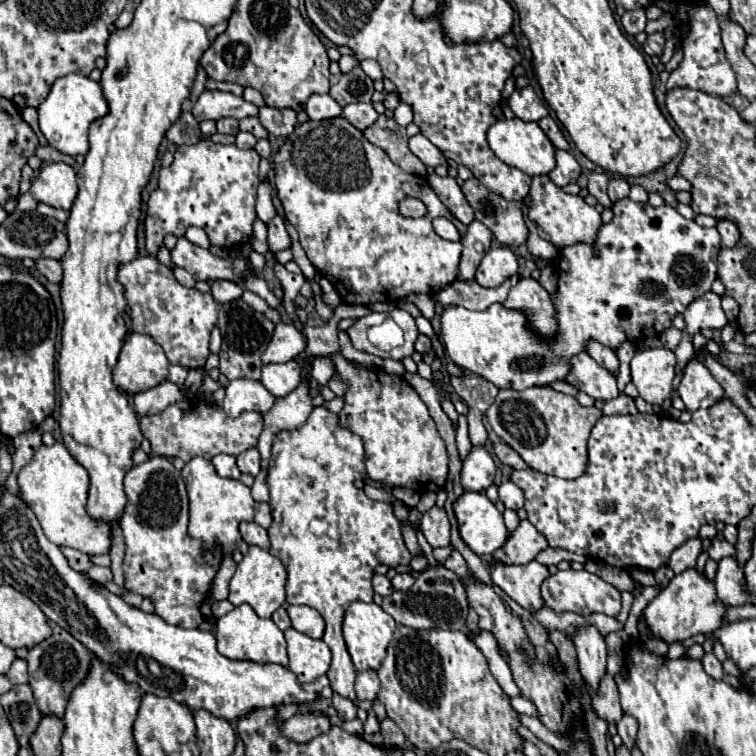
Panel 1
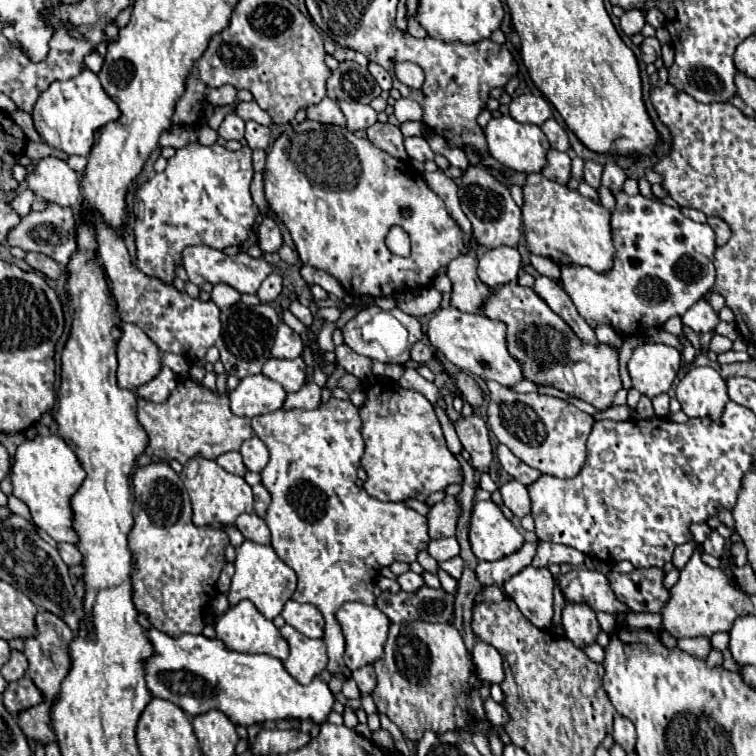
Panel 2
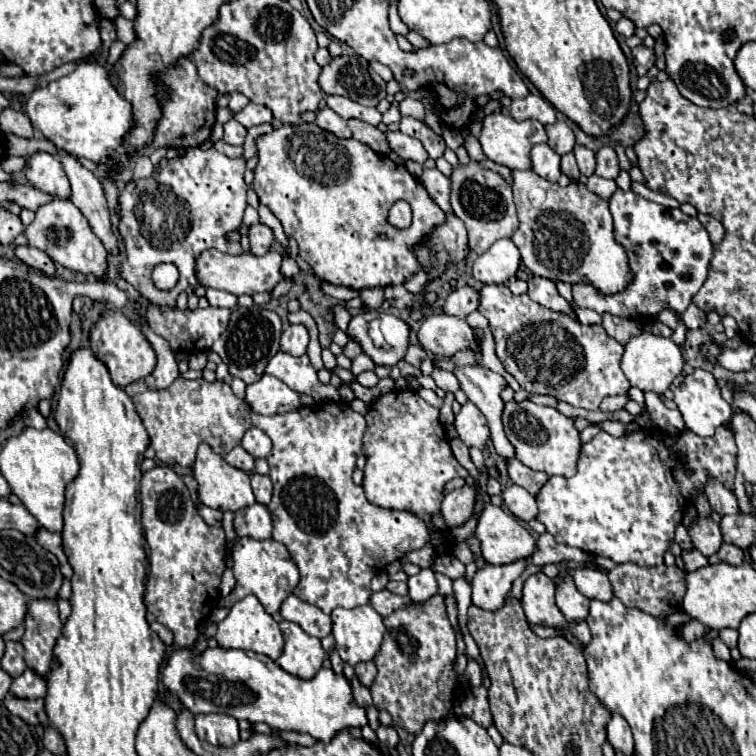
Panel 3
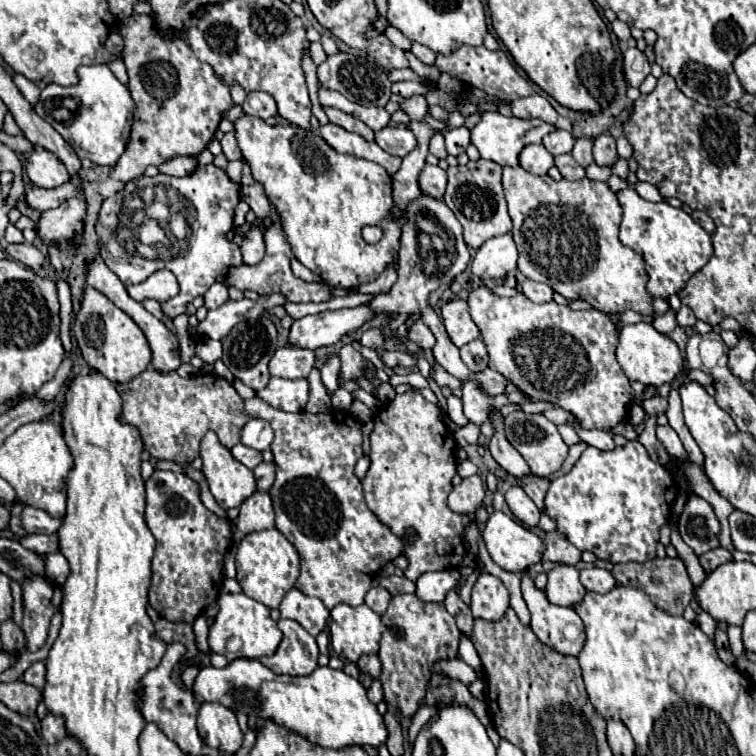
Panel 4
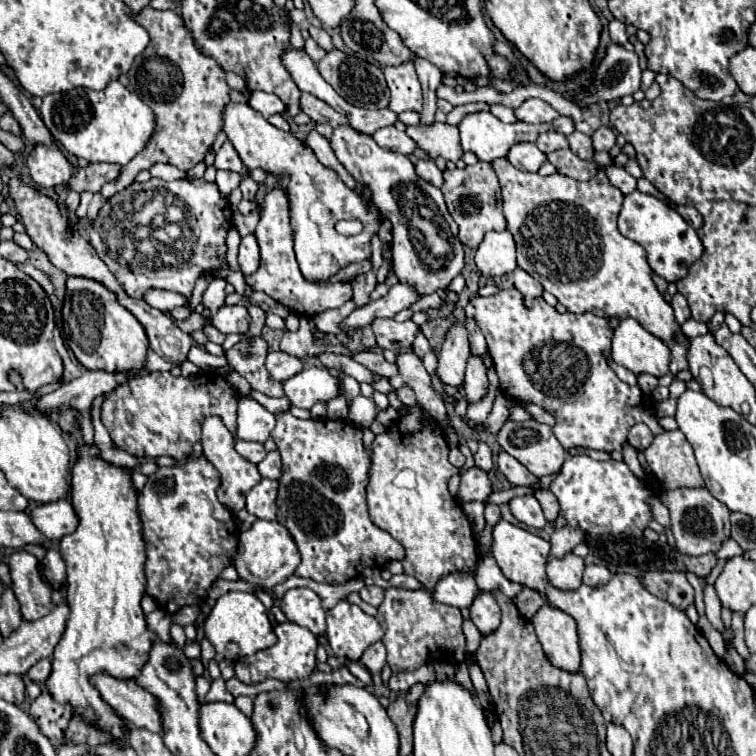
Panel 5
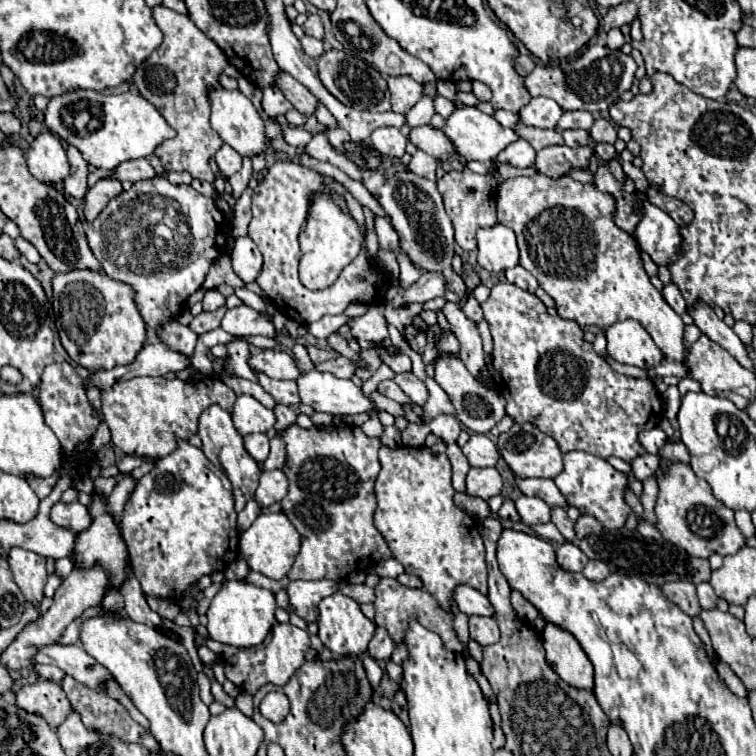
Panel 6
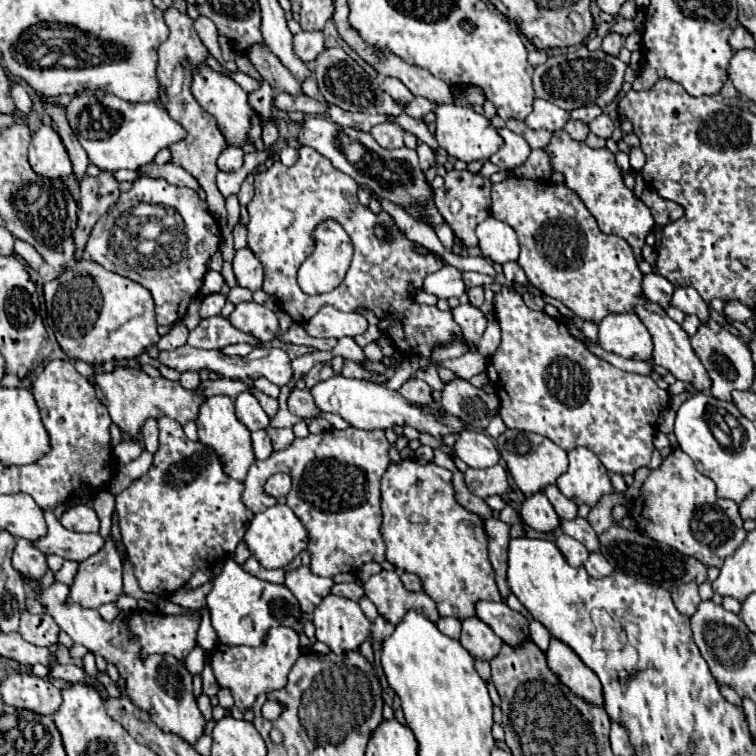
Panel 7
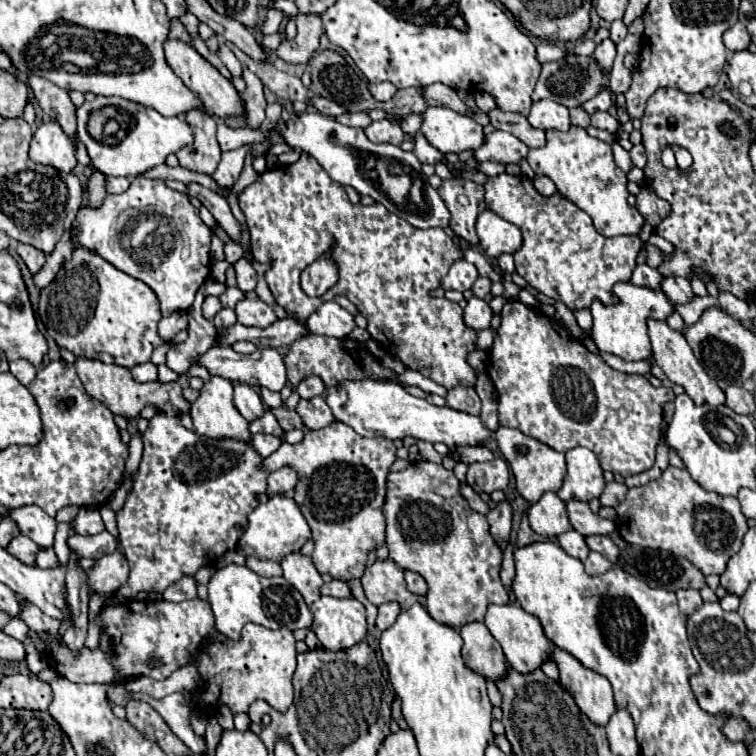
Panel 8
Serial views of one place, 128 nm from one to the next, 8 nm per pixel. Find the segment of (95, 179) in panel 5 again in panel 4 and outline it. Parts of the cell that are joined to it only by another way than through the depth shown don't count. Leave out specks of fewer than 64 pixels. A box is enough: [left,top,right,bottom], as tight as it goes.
[26,178,80,212]

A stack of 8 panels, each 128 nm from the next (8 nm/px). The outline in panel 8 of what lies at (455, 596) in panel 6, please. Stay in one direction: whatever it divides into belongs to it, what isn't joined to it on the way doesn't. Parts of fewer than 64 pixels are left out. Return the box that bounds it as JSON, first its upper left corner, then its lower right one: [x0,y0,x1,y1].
[484,604,554,674]

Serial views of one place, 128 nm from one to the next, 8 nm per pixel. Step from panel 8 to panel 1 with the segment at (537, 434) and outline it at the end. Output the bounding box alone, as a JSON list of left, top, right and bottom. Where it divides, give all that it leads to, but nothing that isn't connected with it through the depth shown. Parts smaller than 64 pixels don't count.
[504,278,620,402]

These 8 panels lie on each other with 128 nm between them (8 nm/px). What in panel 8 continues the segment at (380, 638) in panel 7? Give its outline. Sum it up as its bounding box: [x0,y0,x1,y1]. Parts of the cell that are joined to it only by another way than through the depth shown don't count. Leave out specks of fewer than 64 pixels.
[376,602,400,630]

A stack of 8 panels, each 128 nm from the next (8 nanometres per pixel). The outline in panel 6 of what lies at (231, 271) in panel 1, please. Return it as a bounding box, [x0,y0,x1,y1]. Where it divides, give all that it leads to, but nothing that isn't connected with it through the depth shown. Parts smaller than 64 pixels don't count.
[248,162,388,324]

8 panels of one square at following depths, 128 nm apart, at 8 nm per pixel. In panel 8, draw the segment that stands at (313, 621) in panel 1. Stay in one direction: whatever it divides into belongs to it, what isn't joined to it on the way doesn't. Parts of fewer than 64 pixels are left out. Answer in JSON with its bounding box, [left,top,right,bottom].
[282,552,324,606]

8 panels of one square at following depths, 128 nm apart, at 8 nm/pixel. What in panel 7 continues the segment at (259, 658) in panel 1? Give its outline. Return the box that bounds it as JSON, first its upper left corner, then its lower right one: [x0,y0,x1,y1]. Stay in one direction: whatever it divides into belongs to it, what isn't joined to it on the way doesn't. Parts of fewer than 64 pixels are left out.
[184,558,300,674]

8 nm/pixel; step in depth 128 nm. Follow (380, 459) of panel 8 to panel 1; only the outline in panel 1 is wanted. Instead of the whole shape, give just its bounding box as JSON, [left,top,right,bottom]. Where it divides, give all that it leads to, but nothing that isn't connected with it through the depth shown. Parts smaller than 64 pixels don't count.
[268,406,412,700]

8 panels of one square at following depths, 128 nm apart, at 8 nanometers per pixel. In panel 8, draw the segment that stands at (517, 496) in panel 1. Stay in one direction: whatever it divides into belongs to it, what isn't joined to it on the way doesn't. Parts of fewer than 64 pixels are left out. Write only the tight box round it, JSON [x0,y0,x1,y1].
[528,492,572,538]

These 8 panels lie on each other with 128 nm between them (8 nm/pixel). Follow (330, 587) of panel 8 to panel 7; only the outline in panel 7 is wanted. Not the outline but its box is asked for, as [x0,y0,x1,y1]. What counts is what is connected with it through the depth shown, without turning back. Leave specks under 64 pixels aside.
[332,582,364,602]

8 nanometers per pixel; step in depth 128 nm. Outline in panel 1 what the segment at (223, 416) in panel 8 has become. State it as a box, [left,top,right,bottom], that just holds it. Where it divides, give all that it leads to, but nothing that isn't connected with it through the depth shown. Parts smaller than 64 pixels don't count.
[182,458,254,554]

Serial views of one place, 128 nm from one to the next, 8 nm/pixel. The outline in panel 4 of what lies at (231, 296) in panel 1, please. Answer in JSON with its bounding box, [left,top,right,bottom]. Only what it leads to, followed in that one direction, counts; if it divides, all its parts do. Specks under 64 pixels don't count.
[204,278,228,308]

